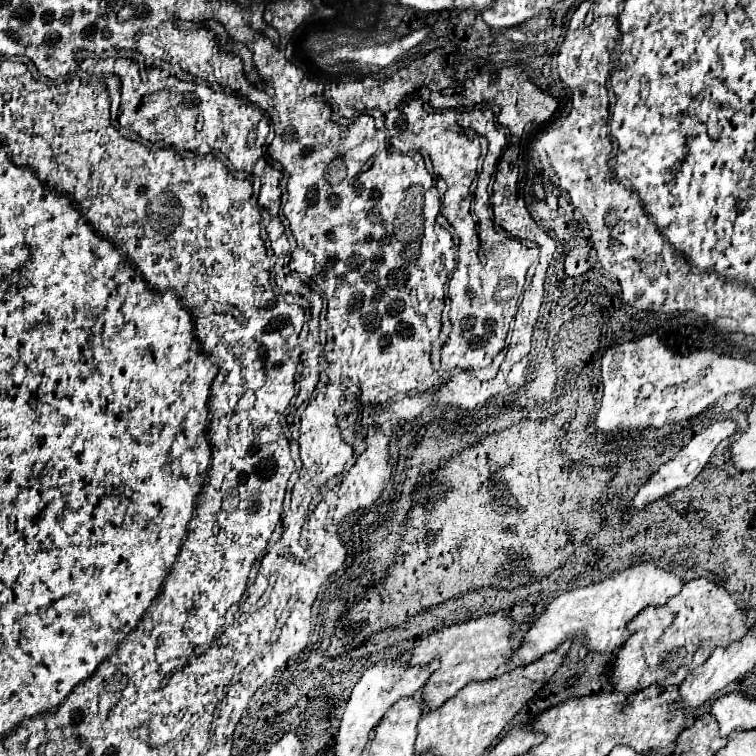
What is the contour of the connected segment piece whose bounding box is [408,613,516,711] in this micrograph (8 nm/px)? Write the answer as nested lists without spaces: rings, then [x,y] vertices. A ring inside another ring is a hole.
[[[494,613],[488,617],[464,621],[442,631],[436,631],[422,639],[410,655],[408,665],[430,665],[434,659],[440,659],[440,669],[436,669],[426,685],[422,687],[422,705],[428,711],[436,711],[446,699],[454,697],[462,687],[472,681],[488,681],[496,677],[496,669],[510,657],[512,649],[516,647],[510,639],[514,621],[508,619],[504,613]]]

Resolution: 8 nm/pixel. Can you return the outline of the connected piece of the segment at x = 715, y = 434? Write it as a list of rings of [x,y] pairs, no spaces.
[[[718,421],[718,423],[702,429],[698,435],[692,437],[692,441],[690,441],[686,447],[682,447],[682,451],[680,451],[672,461],[664,463],[664,465],[646,481],[646,485],[640,487],[640,491],[636,493],[636,497],[630,501],[628,509],[638,509],[638,507],[642,509],[642,507],[646,507],[646,505],[650,505],[650,503],[654,503],[654,501],[658,501],[658,499],[664,499],[666,495],[670,495],[670,493],[676,491],[678,487],[690,485],[692,479],[708,465],[710,455],[712,455],[712,451],[716,449],[716,445],[718,445],[722,439],[726,439],[728,435],[732,435],[736,429],[738,429],[738,425],[736,425],[734,421]]]

